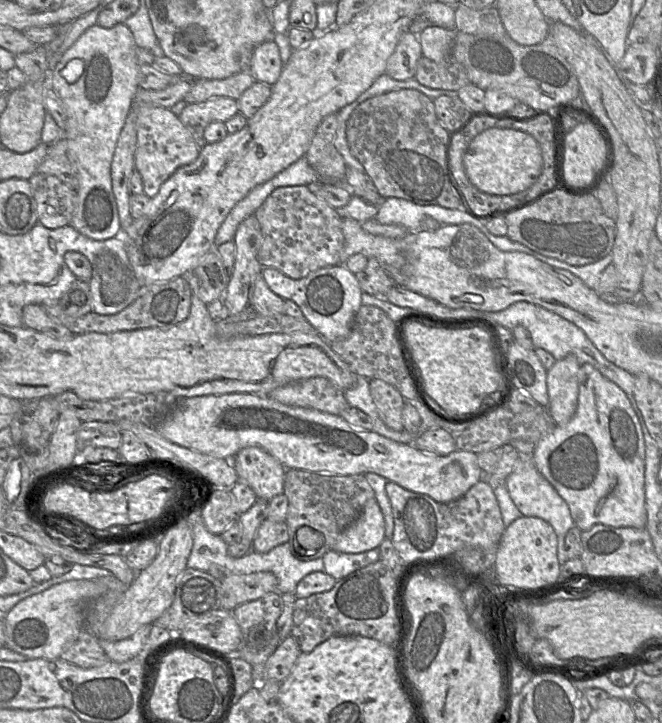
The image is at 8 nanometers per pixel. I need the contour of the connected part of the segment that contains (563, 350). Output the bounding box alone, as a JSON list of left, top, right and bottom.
[480,301,640,417]

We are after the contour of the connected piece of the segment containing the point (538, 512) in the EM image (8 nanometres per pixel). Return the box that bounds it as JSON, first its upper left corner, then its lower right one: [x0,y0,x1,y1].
[505,454,575,564]

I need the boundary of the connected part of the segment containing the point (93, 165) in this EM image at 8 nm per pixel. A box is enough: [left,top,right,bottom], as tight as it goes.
[50,23,139,240]

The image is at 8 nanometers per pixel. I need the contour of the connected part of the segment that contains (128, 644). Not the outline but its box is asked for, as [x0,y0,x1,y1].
[100,624,152,663]

